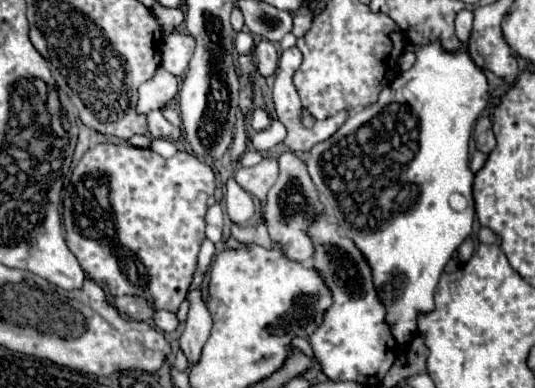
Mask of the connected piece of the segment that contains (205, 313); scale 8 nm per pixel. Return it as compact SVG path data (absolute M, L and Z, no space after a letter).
M195 287L187 293L187 299L189 299L189 313L187 313L187 321L185 321L185 331L181 335L181 349L183 353L187 355L189 359L189 365L191 361L197 361L199 359L199 353L205 345L205 341L209 339L209 333L211 333L211 315L209 315L209 309L203 301L203 293L201 293L201 287Z

